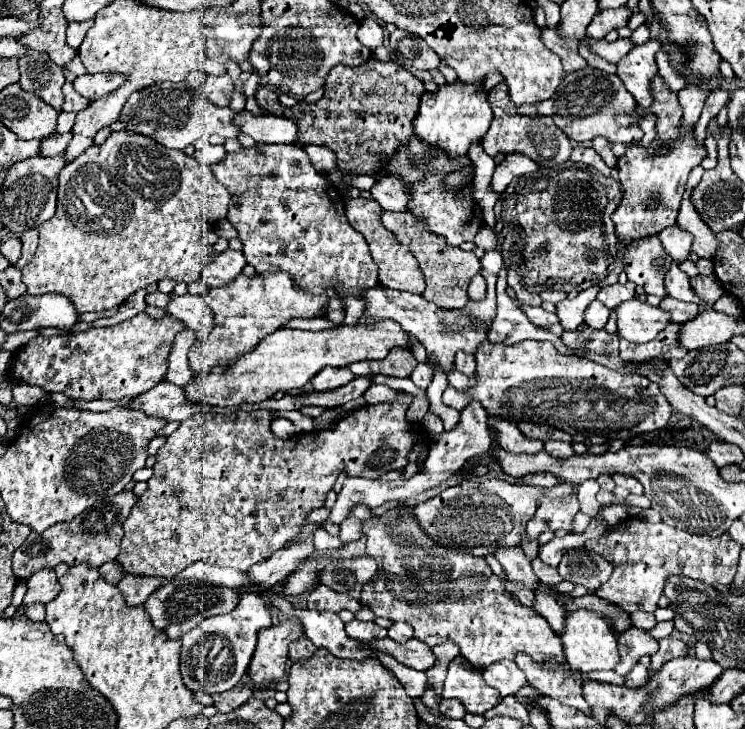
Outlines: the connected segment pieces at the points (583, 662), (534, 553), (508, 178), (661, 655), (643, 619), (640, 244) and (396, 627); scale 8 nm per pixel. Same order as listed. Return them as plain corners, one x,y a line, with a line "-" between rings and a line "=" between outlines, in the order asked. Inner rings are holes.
566,610
564,614
564,630
562,630
562,642
564,642
564,654
570,664
570,668
580,672
592,672
592,670
612,670
618,662
618,634
614,634
608,628
608,622
604,616
592,610
=
524,532
524,536
522,536
522,542
520,542
520,546
522,546
524,554
526,554
526,556
528,556
530,560
538,558
538,550
540,550
540,544
538,544
538,538
536,538
536,540
530,540
530,538
526,536
526,532
=
520,154
506,156
506,160
502,164
498,164
494,170
492,188
494,188
494,192
502,194
508,188
508,184
512,182
512,178
526,176
526,174
532,174
536,170
538,170
538,164
534,160
530,160
528,156
520,156
=
672,636
658,640
658,652
652,656
652,670
656,672
656,668
662,668
668,660
676,658
676,656
688,656
688,646
682,640
676,640
=
634,612
634,614
630,616
630,620
632,620
632,624
634,624
636,628
640,628
640,630
652,630
654,624
656,624
654,614
646,614
646,612
=
658,236
634,240
632,246
624,248
624,272
628,280
642,286
646,294
664,298
664,272
672,266
672,258
664,252
=
394,622
390,628
388,628
388,638
396,640
396,642
406,642
412,638
412,628
406,624
406,622

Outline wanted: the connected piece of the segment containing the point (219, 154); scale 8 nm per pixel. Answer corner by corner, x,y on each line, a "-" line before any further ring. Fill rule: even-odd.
206,146
206,148
202,148
202,150
196,150
193,157
200,162
200,164
204,164
204,166
211,166
216,164
216,162
220,162
222,158
224,158
224,154
226,154
226,150
224,150
224,146

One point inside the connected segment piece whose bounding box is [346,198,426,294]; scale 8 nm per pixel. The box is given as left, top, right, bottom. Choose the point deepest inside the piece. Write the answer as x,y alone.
397,268

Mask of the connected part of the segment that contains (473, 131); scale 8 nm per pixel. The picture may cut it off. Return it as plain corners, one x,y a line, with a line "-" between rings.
456,80
440,86
436,92
424,92
418,116
414,118
414,134
424,138
430,146
442,148
450,158
456,158
464,156
470,144
482,140
484,132
490,128
490,122
492,108
488,102
488,92
484,90
484,82
464,84
462,80

